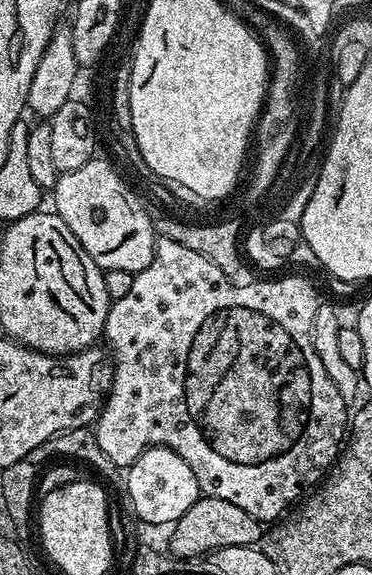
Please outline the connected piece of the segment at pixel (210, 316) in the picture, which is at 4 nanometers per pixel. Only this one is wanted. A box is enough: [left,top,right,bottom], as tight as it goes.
[93,237,349,523]

